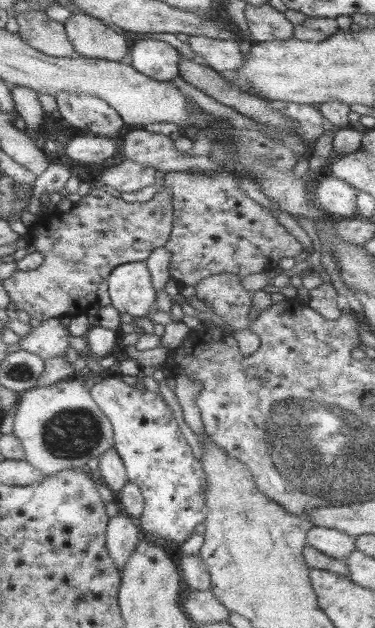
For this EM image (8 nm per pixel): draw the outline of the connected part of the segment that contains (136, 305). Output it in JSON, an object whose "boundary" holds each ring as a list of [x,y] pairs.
{"boundary":[[[144,261],[115,267],[107,282],[111,305],[119,313],[138,319],[149,315],[155,307],[157,292]]]}

